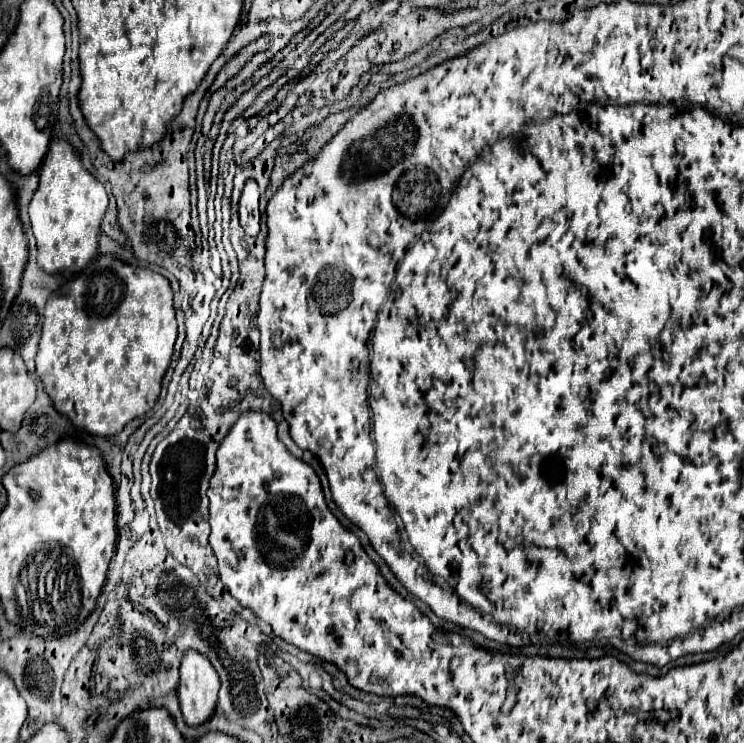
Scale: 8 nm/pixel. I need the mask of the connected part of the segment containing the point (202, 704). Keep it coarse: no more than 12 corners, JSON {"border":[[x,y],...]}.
{"border":[[187,651],[177,687],[183,719],[199,727],[215,713],[219,677]]}

